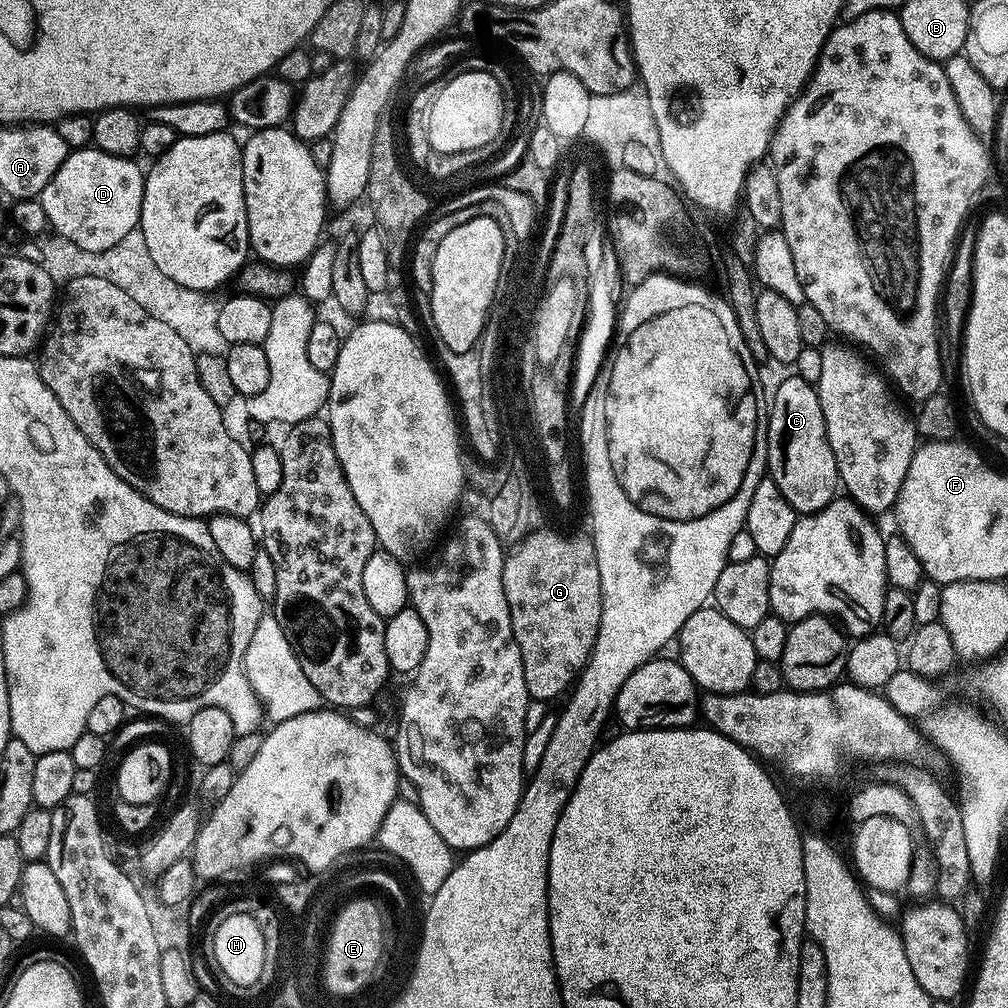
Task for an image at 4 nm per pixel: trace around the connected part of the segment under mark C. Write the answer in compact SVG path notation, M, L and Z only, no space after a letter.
M789 374L777 386L776 397L770 400L766 468L786 502L798 514L817 512L837 499L840 475L834 450L830 450L820 399L815 387L795 374Z

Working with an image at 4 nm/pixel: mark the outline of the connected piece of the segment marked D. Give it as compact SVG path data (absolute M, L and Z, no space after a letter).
M95 146L69 151L66 162L58 166L58 174L50 178L50 186L38 197L51 231L87 252L110 250L126 234L137 231L146 172L136 162L126 156L106 154Z

